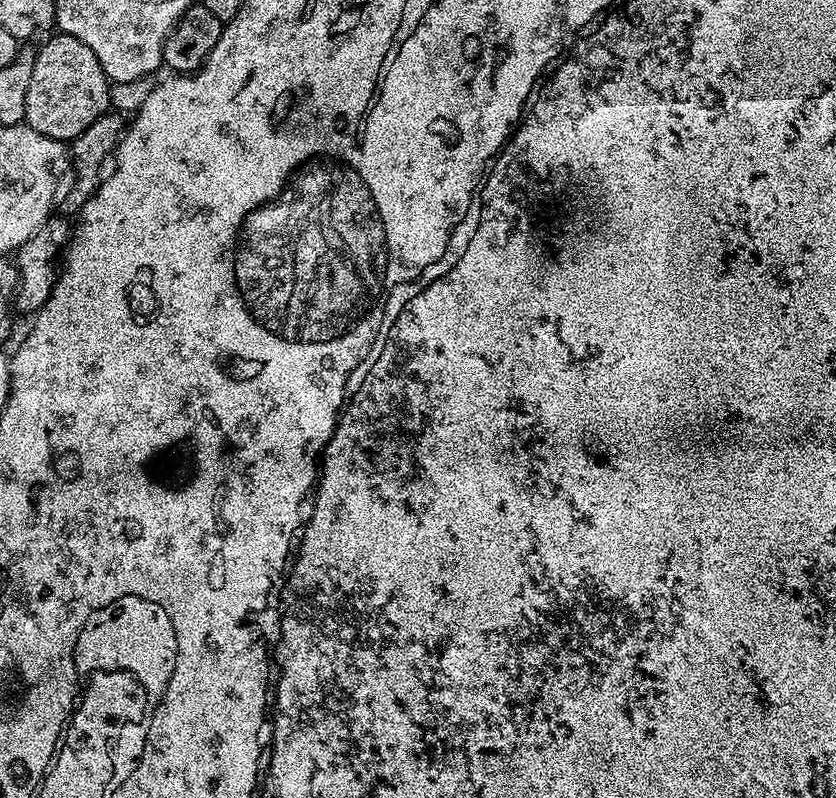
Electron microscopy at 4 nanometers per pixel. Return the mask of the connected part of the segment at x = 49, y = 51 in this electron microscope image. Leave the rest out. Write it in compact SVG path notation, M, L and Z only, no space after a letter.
M55 33L56 36L48 39L41 48L37 49L33 73L30 74L30 86L26 90L25 121L38 134L46 134L51 140L71 142L86 130L96 119L109 111L110 81L98 63L94 52L84 42L78 41L72 35Z

